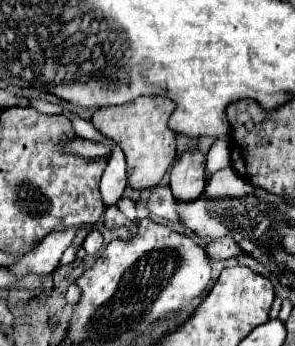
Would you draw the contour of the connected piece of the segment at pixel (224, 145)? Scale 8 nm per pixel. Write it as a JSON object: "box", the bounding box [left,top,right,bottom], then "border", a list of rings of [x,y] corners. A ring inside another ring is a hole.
{"box":[207,141,231,173],"border":[[[215,141],[207,153],[207,171],[215,173],[219,169],[231,167],[231,149],[229,141]]]}

